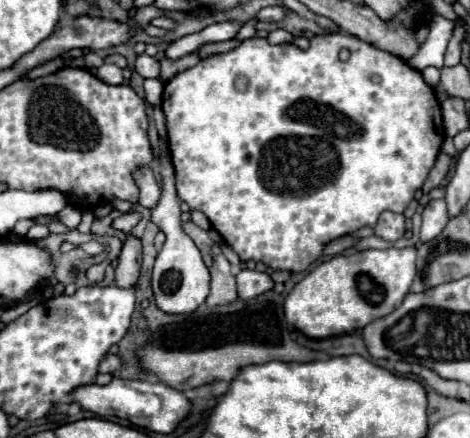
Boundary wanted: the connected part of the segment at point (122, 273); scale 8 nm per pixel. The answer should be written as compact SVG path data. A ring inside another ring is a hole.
M127 236L123 242L123 250L119 254L119 264L115 268L115 284L121 288L129 288L137 284L141 268L141 240L135 236Z

